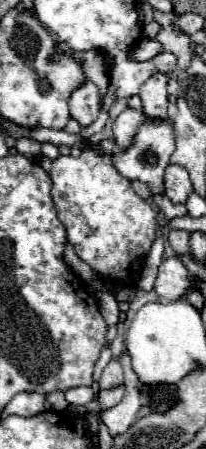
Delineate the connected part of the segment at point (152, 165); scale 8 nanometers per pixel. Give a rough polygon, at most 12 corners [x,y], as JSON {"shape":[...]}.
{"shape":[[147,119],[123,151],[95,143],[117,171],[163,193],[175,149],[173,127]]}

